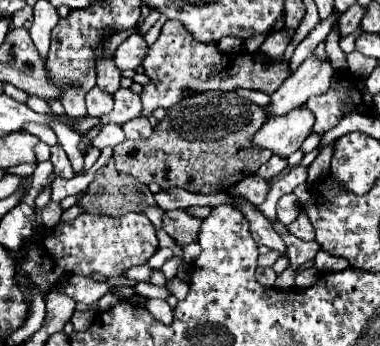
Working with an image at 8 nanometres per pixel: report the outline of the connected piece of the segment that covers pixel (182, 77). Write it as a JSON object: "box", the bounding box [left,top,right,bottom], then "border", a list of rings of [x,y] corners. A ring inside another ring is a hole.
{"box":[141,20,291,118],"border":[[[167,20],[161,28],[161,36],[153,46],[149,46],[147,58],[143,60],[145,74],[151,78],[147,86],[143,86],[141,102],[143,112],[141,116],[149,118],[155,108],[171,108],[177,104],[187,88],[207,92],[207,90],[233,90],[233,88],[257,88],[259,92],[273,94],[279,84],[291,74],[285,72],[285,60],[265,60],[261,54],[237,52],[237,54],[223,54],[219,52],[217,44],[197,44],[177,20]],[[275,62],[275,64],[273,64]]]}

